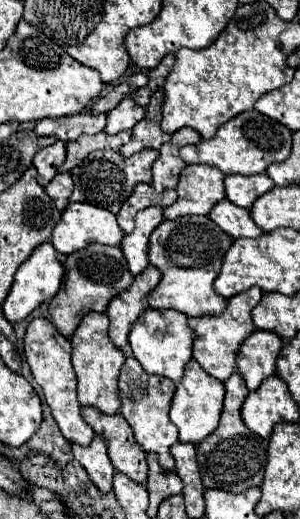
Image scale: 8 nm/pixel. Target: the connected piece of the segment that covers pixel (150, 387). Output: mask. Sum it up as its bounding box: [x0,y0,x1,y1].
[119,357,177,471]

